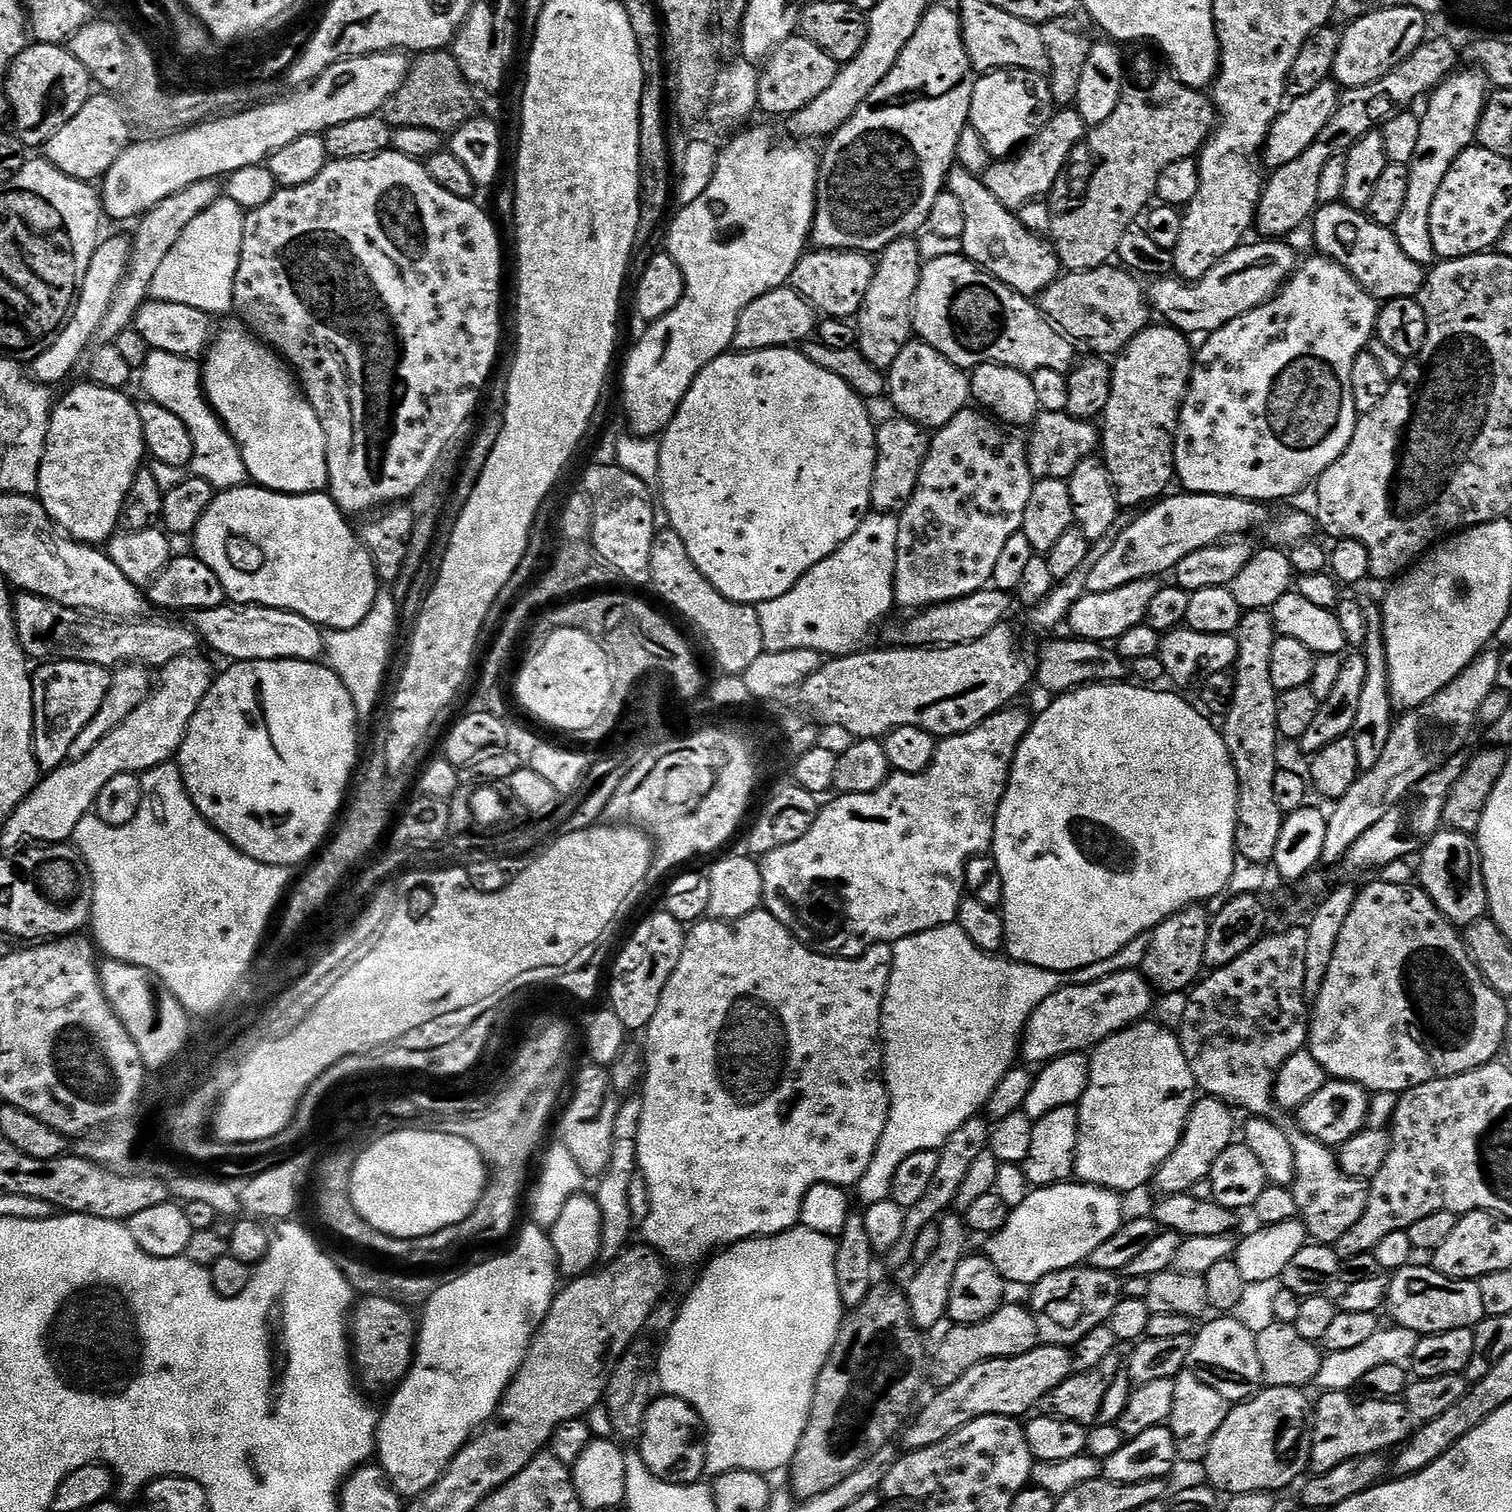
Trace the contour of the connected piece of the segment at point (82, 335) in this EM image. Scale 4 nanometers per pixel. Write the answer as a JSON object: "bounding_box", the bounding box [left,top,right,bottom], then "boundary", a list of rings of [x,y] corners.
{"bounding_box":[30,235,130,386],"boundary":[[[126,235],[112,236],[101,239],[96,245],[94,254],[90,258],[90,266],[86,269],[84,285],[80,288],[80,296],[76,299],[76,306],[72,310],[72,316],[68,324],[58,334],[58,338],[38,358],[31,361],[30,372],[39,384],[57,386],[80,364],[84,351],[93,347],[98,326],[102,326],[102,318],[106,318],[106,310],[110,310],[110,302],[118,290],[118,286],[124,277],[124,271],[128,269],[128,253],[130,251],[130,240]]]}

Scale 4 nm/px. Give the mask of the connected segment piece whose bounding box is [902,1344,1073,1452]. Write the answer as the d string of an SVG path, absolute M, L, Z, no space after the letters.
M1044 1344L1021 1356L982 1362L974 1366L974 1370L966 1370L954 1386L939 1389L935 1393L937 1396L930 1397L924 1409L921 1412L919 1409L909 1419L902 1432L905 1449L917 1452L926 1446L934 1446L983 1416L1027 1417L1042 1397L1048 1396L1071 1375L1072 1353L1063 1344Z

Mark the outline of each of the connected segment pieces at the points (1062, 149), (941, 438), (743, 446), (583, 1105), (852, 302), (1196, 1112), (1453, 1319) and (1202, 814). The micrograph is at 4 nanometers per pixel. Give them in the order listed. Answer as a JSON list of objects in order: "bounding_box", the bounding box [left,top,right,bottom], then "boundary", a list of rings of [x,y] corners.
[{"bounding_box":[983,106,1086,213],"boundary":[[[1068,106],[1057,111],[1052,120],[1014,158],[1000,158],[984,171],[983,182],[986,190],[1002,202],[1009,210],[1019,213],[1022,206],[1039,201],[1055,186],[1076,147],[1086,140],[1086,125],[1075,107]]]},{"bounding_box":[894,406,1034,610],"boundary":[[[972,406],[963,408],[958,414],[954,414],[954,418],[950,418],[950,422],[946,422],[946,426],[935,429],[928,446],[928,453],[922,462],[922,470],[918,474],[918,486],[914,490],[914,498],[910,498],[910,502],[898,516],[898,562],[894,570],[894,594],[896,595],[895,607],[897,609],[923,610],[935,604],[945,604],[958,598],[966,598],[992,584],[994,565],[998,562],[1002,549],[1005,548],[1006,542],[1010,542],[1012,535],[1020,531],[1022,514],[1026,514],[1026,502],[1030,502],[1030,490],[1034,483],[1034,477],[1028,465],[1028,449],[1025,441],[1021,437],[1019,440],[1018,437],[1011,436],[1011,434],[1016,435],[1007,427],[997,423],[991,415]]]},{"bounding_box":[658,348,876,604],"boundary":[[[767,348],[757,352],[737,352],[719,356],[710,366],[706,366],[694,378],[691,390],[682,398],[672,421],[662,433],[660,440],[660,478],[658,487],[664,495],[664,512],[668,515],[667,523],[686,542],[686,554],[698,566],[701,574],[708,579],[722,595],[736,604],[770,602],[774,598],[782,598],[786,590],[790,590],[822,558],[830,558],[854,530],[868,517],[872,508],[870,486],[874,478],[874,462],[876,461],[876,429],[868,417],[869,405],[838,374],[830,374],[830,370],[822,370],[822,366],[814,366],[803,351],[791,348]]]},{"bounding_box":[559,1066,618,1178],"boundary":[[[587,1066],[576,1080],[576,1093],[560,1120],[559,1139],[570,1150],[578,1170],[585,1178],[603,1176],[610,1162],[610,1150],[614,1146],[614,1118],[618,1107],[618,1097],[608,1077],[608,1068],[604,1066]]]},{"bounding_box":[790,248,876,321],"boundary":[[[816,248],[805,251],[798,266],[794,266],[790,286],[798,294],[802,294],[802,298],[806,298],[806,302],[810,302],[821,317],[851,321],[860,311],[866,292],[870,290],[870,282],[874,282],[875,269],[876,260],[867,252],[843,252],[829,248]]]},{"bounding_box":[1150,1096,1238,1197],"boundary":[[[1204,1096],[1197,1099],[1188,1115],[1188,1124],[1184,1128],[1182,1138],[1178,1142],[1178,1146],[1174,1146],[1174,1154],[1170,1154],[1170,1158],[1166,1158],[1166,1162],[1162,1162],[1162,1166],[1150,1181],[1151,1187],[1156,1187],[1160,1191],[1161,1197],[1174,1196],[1183,1192],[1191,1193],[1192,1188],[1198,1186],[1198,1182],[1208,1180],[1211,1177],[1214,1162],[1218,1162],[1222,1150],[1226,1150],[1234,1142],[1235,1136],[1232,1135],[1235,1132],[1237,1135],[1238,1124],[1236,1128],[1236,1120],[1232,1115],[1234,1115],[1233,1109],[1222,1101],[1215,1100],[1213,1096]]]},{"bounding_box":[1386,1266,1484,1336],"boundary":[[[1430,1266],[1416,1267],[1400,1268],[1389,1279],[1386,1312],[1392,1315],[1395,1327],[1429,1336],[1459,1328],[1475,1329],[1484,1319],[1482,1290],[1477,1281],[1446,1278],[1446,1274],[1438,1274]]]},{"bounding_box":[990,682,1238,973],"boundary":[[[1132,682],[1086,684],[1083,688],[1057,695],[1053,699],[1056,701],[1040,717],[1037,715],[1033,719],[1026,738],[1022,738],[1014,754],[1006,794],[998,806],[990,849],[991,856],[998,862],[998,870],[1002,870],[1003,951],[1007,959],[1063,973],[1094,966],[1118,954],[1142,933],[1151,932],[1175,912],[1214,899],[1231,882],[1238,865],[1238,778],[1232,765],[1232,755],[1224,741],[1224,733],[1217,725],[1215,728],[1211,724],[1213,721],[1195,703],[1187,704],[1182,697],[1172,692],[1156,691],[1160,690],[1152,686],[1137,686]]]}]

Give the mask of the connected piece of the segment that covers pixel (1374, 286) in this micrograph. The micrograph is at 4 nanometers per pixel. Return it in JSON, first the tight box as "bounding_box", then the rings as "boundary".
{"bounding_box":[1310,202,1426,301],"boundary":[[[1343,202],[1321,204],[1310,221],[1311,228],[1312,240],[1320,251],[1317,253],[1346,269],[1376,301],[1419,297],[1426,279],[1425,265],[1403,252],[1392,228],[1378,226],[1365,213],[1356,212]]]}

